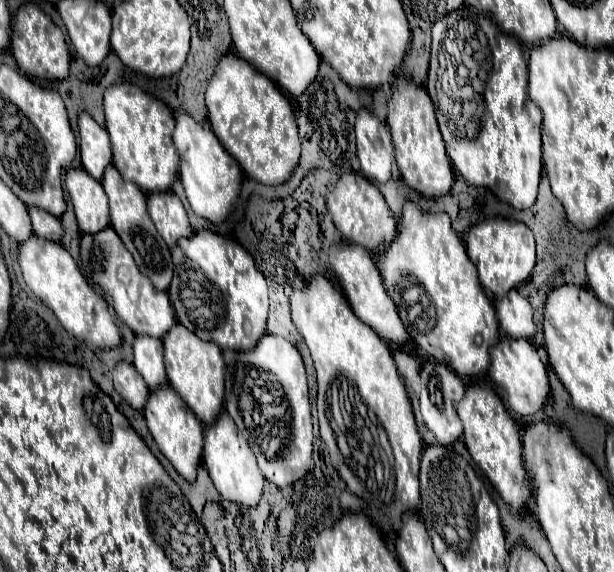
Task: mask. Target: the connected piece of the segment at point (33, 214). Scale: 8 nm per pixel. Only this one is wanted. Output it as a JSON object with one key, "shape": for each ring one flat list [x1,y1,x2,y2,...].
{"shape":[[30,207,30,219,32,219,32,227,34,227,34,235,42,237,42,239,48,239,48,241,54,241,54,243,60,243,62,239,62,225,60,225,60,219,46,213,44,209,36,209,36,207]]}

